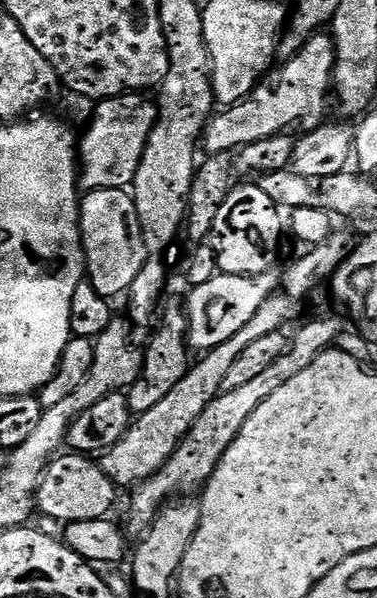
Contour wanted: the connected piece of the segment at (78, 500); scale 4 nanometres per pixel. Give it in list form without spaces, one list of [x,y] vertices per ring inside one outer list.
[[[63,453],[52,459],[51,466],[39,482],[37,511],[39,515],[48,515],[60,523],[76,523],[110,516],[111,506],[115,503],[117,488],[109,481],[94,458],[78,453]]]

